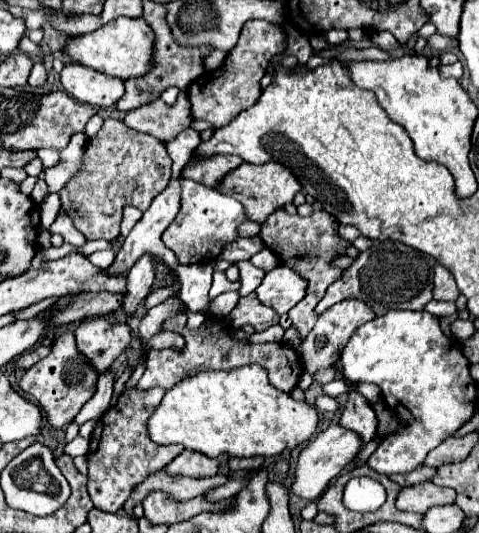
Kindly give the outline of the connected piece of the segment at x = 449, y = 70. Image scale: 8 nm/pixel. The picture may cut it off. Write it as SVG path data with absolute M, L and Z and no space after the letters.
M457 61L456 63L452 65L441 65L439 67L439 71L441 75L444 75L444 77L452 77L455 79L460 79L461 76L463 75L463 65L461 62Z

